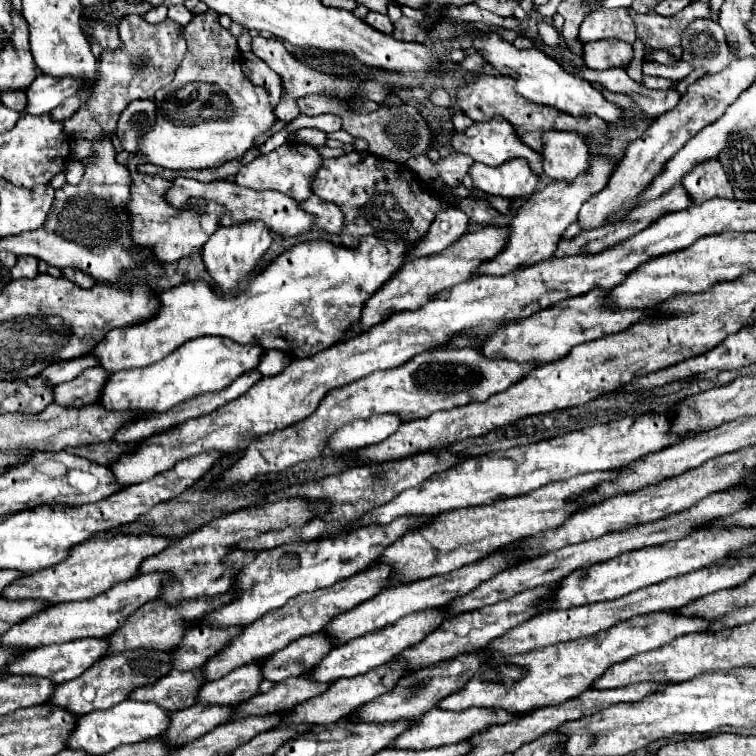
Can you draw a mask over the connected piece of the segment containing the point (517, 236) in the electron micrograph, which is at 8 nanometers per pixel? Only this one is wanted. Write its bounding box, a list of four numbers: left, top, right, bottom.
[477,156,615,274]

